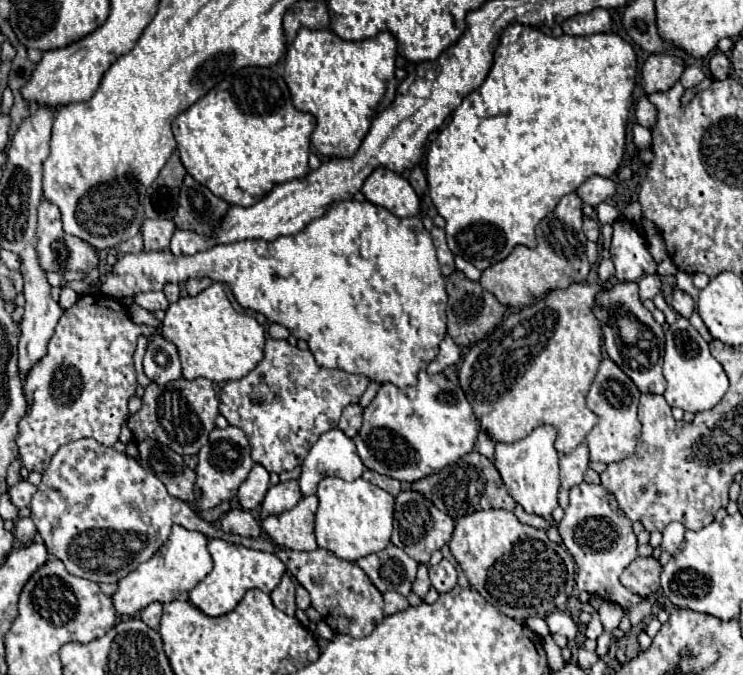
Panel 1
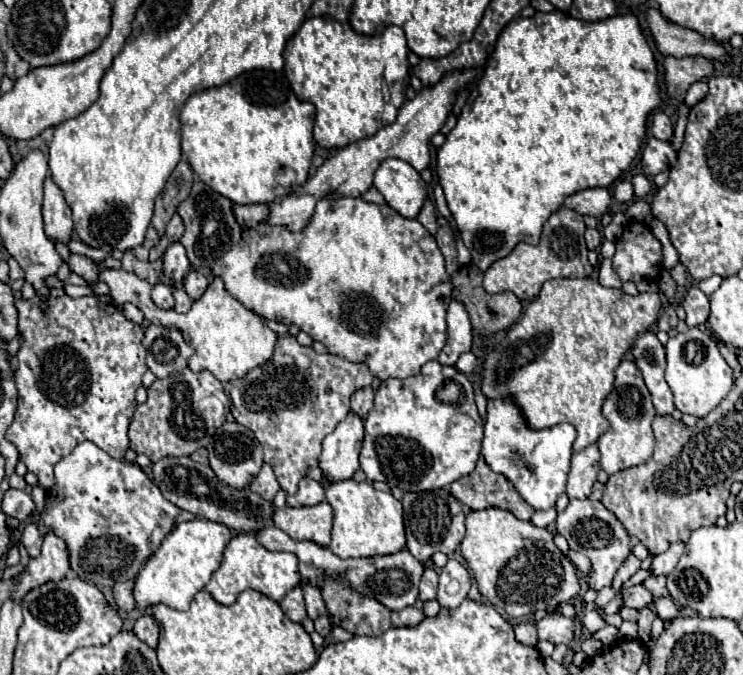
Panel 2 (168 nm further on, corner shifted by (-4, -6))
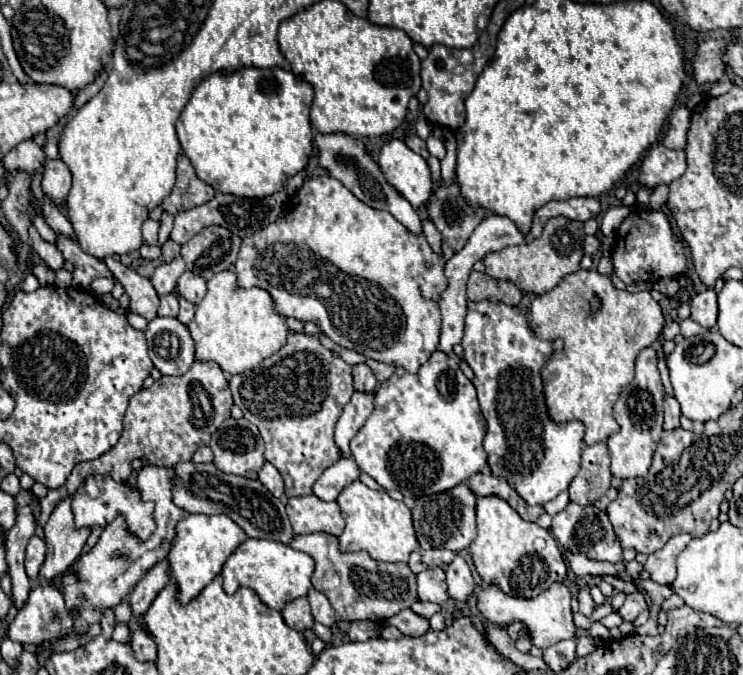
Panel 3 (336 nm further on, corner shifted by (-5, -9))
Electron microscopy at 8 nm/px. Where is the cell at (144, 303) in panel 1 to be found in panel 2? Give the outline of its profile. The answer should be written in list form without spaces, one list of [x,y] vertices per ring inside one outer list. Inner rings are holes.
[[[155,284],[153,290],[151,290],[151,300],[155,302],[157,308],[163,308],[163,310],[169,310],[173,308],[173,296],[171,296],[171,288],[165,286],[165,284]]]

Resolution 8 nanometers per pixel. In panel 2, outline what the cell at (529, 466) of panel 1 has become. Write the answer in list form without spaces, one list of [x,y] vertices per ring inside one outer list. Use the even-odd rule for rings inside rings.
[[[489,400],[483,458],[487,466],[511,480],[515,490],[533,510],[549,510],[565,492],[565,480],[571,460],[571,444],[577,432],[571,424],[557,424],[545,430],[531,430],[513,402]]]

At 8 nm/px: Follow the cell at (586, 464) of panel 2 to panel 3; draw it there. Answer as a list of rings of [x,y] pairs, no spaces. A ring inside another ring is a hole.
[[[606,443],[586,445],[582,451],[582,469],[570,483],[570,501],[578,505],[596,503],[610,487],[610,455]]]

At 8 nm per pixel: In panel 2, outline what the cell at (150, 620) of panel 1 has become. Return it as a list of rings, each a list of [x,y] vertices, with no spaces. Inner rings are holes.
[[[143,614],[137,622],[135,622],[135,630],[133,630],[143,642],[147,642],[151,648],[157,648],[157,640],[159,640],[159,624],[151,614]]]

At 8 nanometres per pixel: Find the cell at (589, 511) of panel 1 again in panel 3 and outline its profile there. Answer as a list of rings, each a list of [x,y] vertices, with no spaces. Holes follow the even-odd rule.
[[[568,503],[568,507],[564,511],[554,515],[550,531],[556,537],[556,541],[572,553],[582,553],[594,561],[610,561],[610,563],[622,561],[622,547],[614,535],[614,529],[612,529],[612,523],[608,521],[608,515],[606,515],[606,511],[602,511],[594,505],[582,507],[576,503]]]

